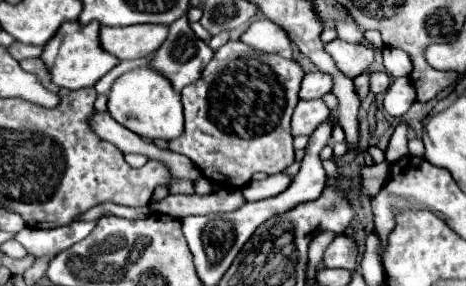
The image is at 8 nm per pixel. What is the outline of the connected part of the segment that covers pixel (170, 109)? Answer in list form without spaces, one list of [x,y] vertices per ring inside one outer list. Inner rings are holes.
[[[136,67],[132,71],[122,73],[108,95],[108,113],[126,129],[134,131],[140,137],[148,139],[176,139],[182,135],[184,117],[182,117],[182,103],[180,93],[174,91],[172,83],[150,67]]]

